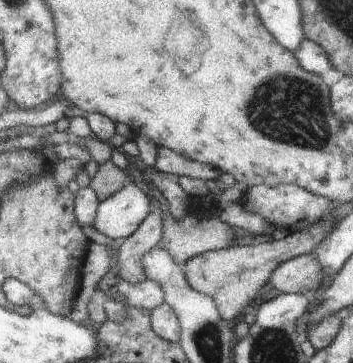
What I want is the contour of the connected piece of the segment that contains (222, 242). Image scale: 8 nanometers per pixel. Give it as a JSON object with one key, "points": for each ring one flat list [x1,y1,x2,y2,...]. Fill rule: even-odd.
{"points":[[164,202,162,206,164,206,168,217,163,222,163,234,158,244,163,247,163,250,170,251,171,258,180,266,185,266,190,260,202,254,226,249,235,244,234,234,232,233,234,227,224,223,220,217,213,216,210,220,200,220,200,218,197,220,190,216,178,220,173,218,168,202]]}

